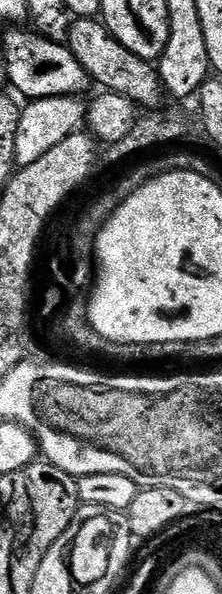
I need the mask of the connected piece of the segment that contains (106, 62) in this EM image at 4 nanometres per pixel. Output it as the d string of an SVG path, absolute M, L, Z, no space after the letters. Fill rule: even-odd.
M73 18L66 46L74 53L74 57L78 57L78 65L86 69L89 80L93 84L101 83L100 87L105 92L121 94L142 109L161 106L160 98L165 98L166 92L160 86L159 70L149 60L134 57L134 53L130 53L126 45L118 42L99 18Z

